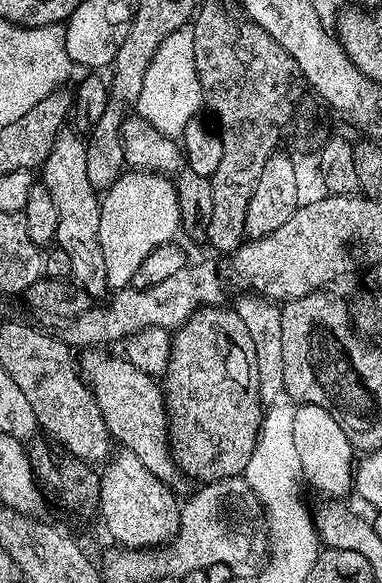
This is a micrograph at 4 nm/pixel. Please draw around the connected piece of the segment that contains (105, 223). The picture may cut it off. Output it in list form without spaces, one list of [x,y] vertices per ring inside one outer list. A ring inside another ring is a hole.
[[[124,170],[113,186],[108,187],[99,204],[101,225],[101,257],[105,257],[107,286],[111,289],[126,287],[131,282],[141,261],[157,245],[172,242],[180,230],[179,206],[175,184],[166,174],[146,170]]]

